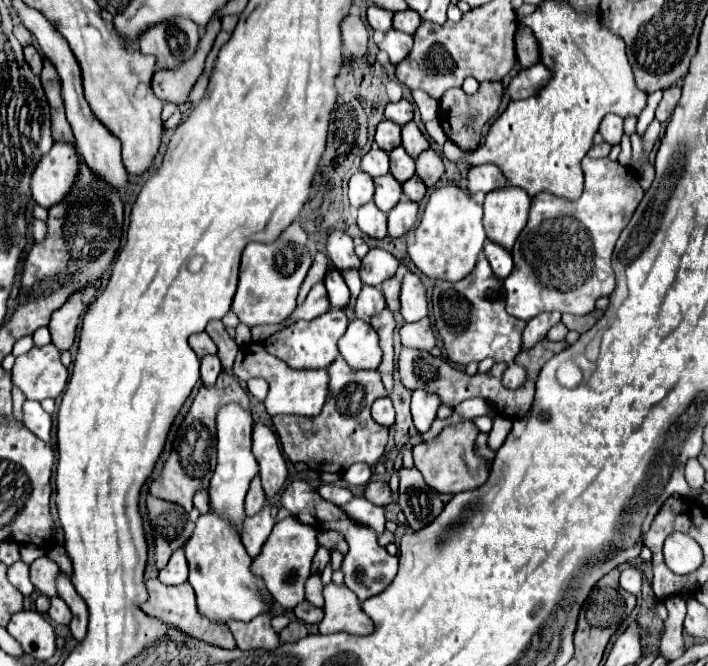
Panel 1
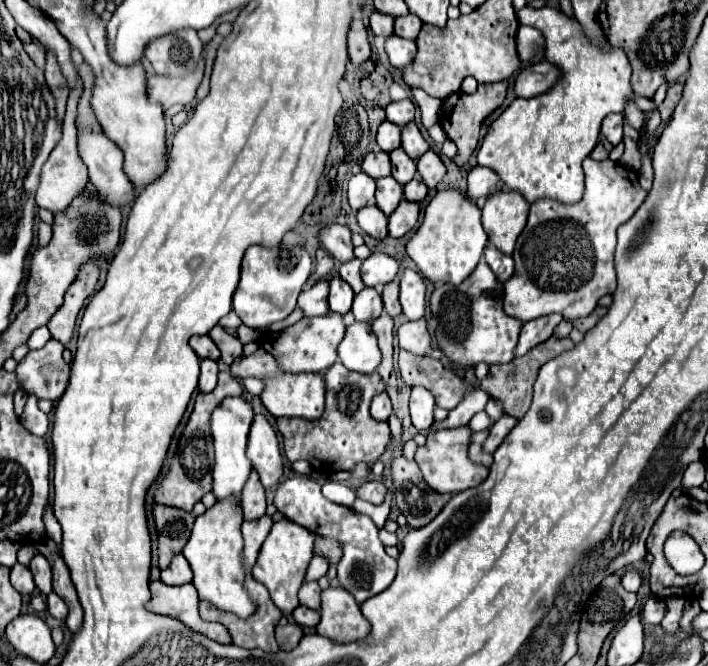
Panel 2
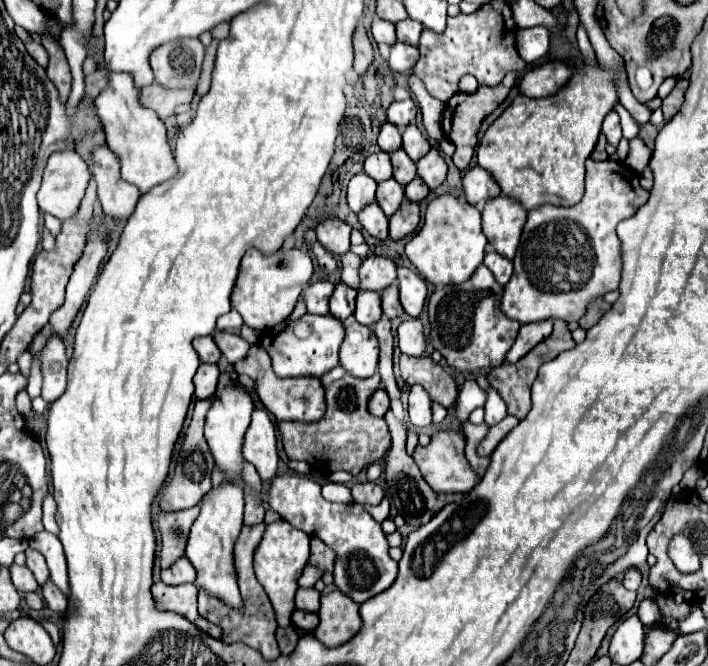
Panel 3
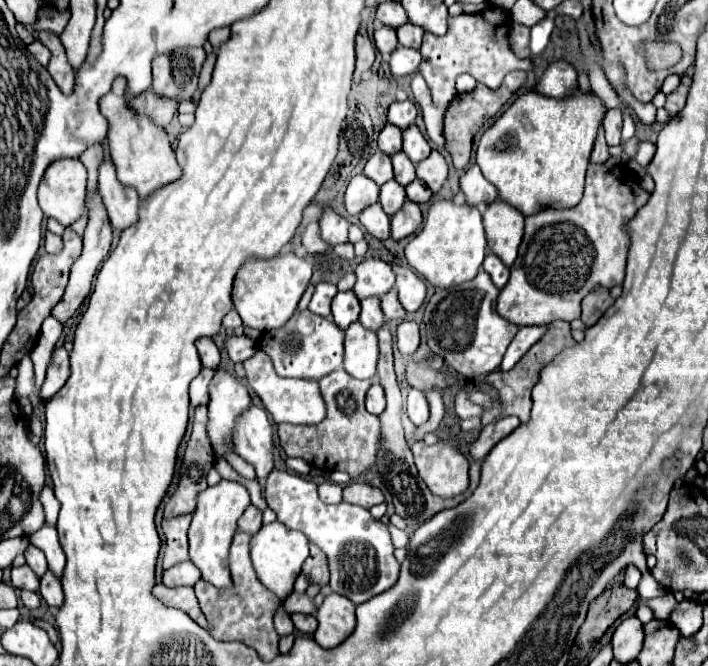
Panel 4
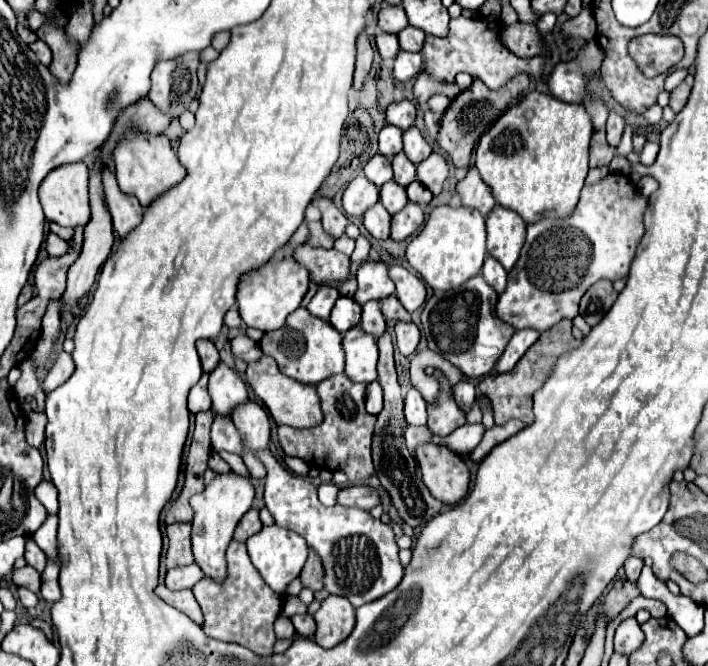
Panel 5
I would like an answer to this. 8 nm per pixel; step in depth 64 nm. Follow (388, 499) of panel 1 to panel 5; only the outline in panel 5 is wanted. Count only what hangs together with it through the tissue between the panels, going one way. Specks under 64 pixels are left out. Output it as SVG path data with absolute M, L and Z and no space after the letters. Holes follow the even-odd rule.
M356 484L356 486L342 488L338 492L338 504L342 504L342 506L358 506L358 508L364 508L364 510L372 510L376 504L380 504L380 494L374 488L370 488L370 486Z

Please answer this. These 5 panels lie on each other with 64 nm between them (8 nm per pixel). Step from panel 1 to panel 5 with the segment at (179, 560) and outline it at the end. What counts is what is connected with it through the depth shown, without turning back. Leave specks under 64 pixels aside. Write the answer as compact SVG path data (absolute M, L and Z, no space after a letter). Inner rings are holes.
M188 564L188 566L168 570L164 582L170 590L182 590L182 588L192 588L202 578L204 578L204 572L200 570L200 566L198 564Z

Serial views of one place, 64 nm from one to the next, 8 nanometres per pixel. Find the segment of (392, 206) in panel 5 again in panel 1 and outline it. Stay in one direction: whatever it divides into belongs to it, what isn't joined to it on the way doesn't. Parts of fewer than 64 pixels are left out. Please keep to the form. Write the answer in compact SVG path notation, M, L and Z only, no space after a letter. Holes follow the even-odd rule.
M386 174L380 178L374 178L374 186L376 186L374 204L382 212L390 212L392 206L402 198L402 184L392 174Z

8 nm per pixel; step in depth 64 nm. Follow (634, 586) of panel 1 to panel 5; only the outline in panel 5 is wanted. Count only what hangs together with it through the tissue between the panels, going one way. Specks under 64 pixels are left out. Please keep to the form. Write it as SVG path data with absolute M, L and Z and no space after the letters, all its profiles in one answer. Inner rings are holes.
M628 558L626 560L626 564L624 564L624 568L626 568L626 580L630 580L630 582L636 582L638 580L638 576L640 576L640 570L642 570L642 566L644 566L644 562L640 560L640 558Z

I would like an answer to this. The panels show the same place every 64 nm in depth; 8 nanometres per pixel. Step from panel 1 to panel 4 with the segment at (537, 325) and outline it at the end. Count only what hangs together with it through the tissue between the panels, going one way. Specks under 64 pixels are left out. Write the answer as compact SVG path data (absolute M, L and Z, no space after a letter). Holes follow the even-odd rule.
M522 326L518 330L518 334L514 336L512 344L508 346L500 368L502 370L510 370L546 334L546 330L548 330L548 326Z

